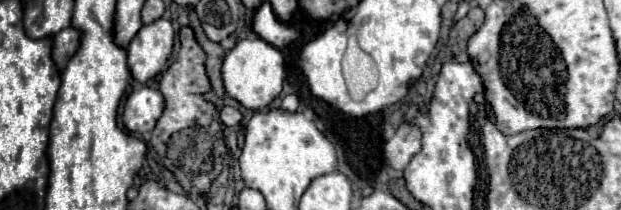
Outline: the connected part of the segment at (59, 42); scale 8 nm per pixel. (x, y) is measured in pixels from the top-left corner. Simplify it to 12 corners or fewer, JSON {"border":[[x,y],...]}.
{"border":[[77,28],[55,34],[55,64],[63,72],[79,50]]}

